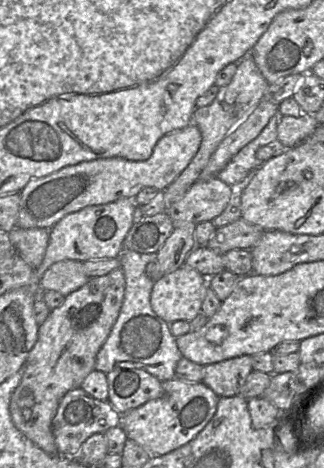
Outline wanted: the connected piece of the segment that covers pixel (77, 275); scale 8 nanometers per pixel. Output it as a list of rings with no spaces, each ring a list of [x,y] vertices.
[[[59,261],[44,272],[40,281],[41,293],[53,290],[67,296],[82,287],[89,279],[83,272],[80,261]]]

